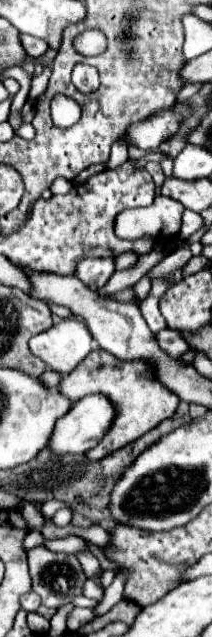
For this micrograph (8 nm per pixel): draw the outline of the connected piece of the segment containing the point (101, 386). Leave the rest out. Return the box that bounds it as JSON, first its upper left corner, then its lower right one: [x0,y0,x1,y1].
[59,350,179,460]

